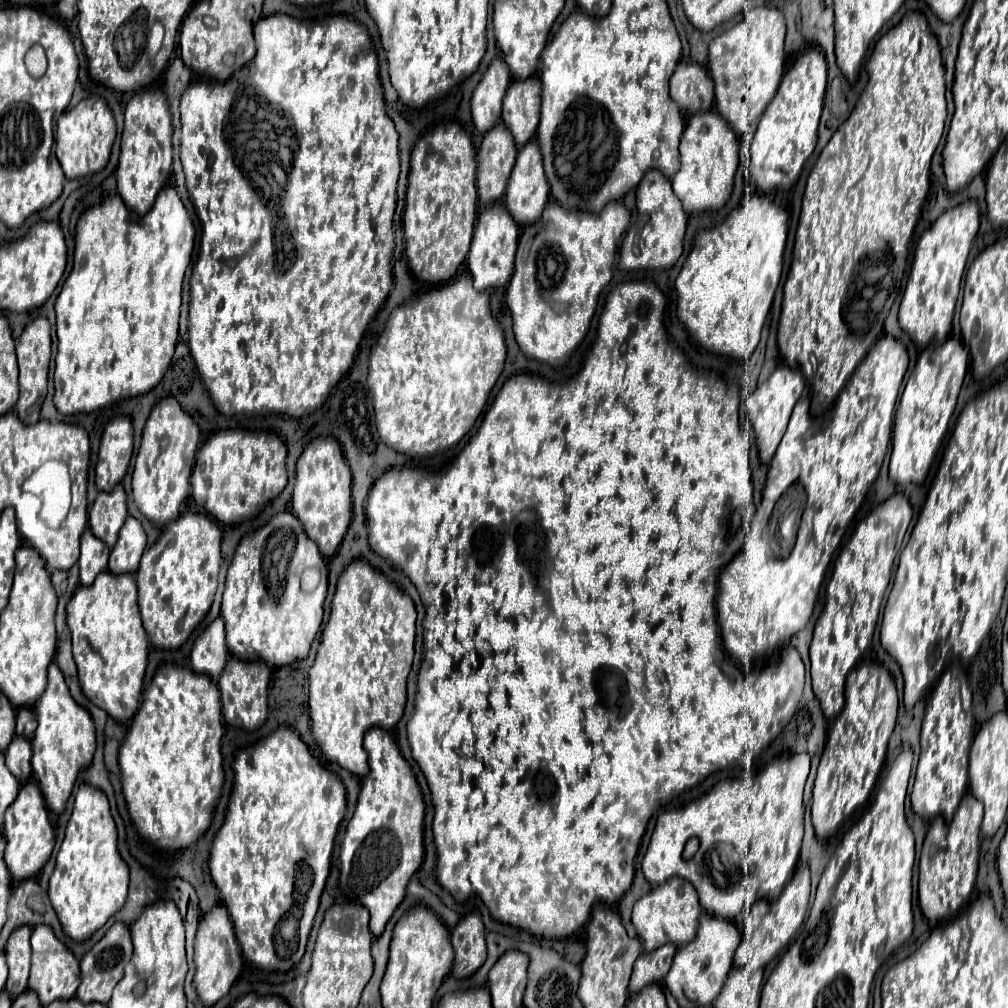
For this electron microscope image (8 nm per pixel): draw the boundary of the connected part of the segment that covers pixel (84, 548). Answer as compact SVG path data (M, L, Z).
M90 530L82 534L82 544L80 544L80 584L90 586L94 578L106 570L110 550L104 546Z

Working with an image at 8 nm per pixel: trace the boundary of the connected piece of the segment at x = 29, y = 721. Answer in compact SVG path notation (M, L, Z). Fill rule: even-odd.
M16 710L16 736L30 740L34 730L36 730L34 712L32 710Z

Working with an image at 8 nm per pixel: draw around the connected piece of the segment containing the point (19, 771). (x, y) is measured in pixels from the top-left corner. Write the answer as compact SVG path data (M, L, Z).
M14 738L12 746L8 746L6 750L6 766L22 784L32 778L30 758L32 758L30 742L24 742L22 738Z

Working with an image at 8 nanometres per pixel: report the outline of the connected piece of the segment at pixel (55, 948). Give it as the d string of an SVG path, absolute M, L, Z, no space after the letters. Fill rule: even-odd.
M36 926L32 930L32 970L30 970L30 990L34 990L42 1006L52 1004L54 1000L70 1000L80 986L80 966L74 954L54 936L50 926Z

